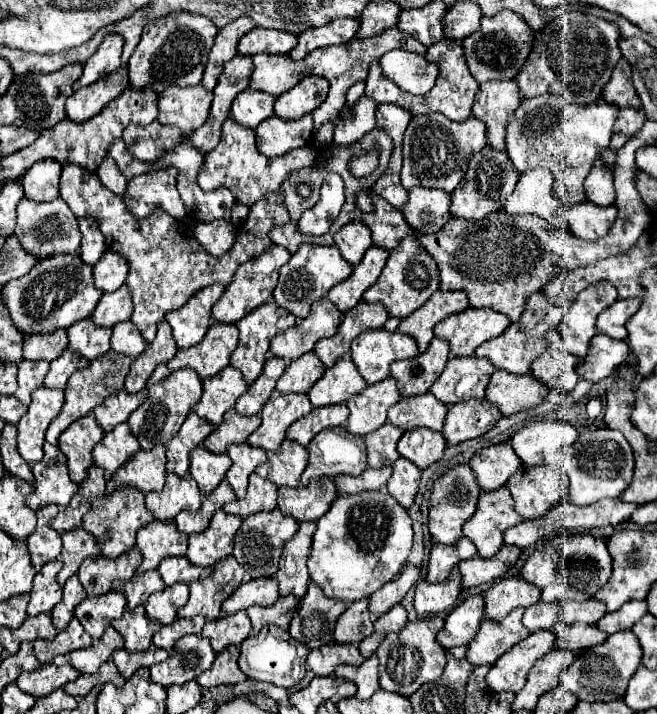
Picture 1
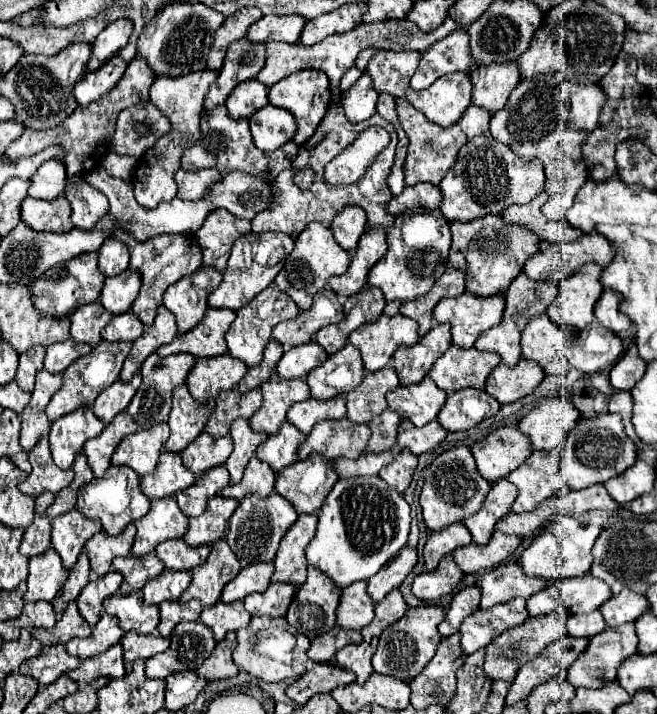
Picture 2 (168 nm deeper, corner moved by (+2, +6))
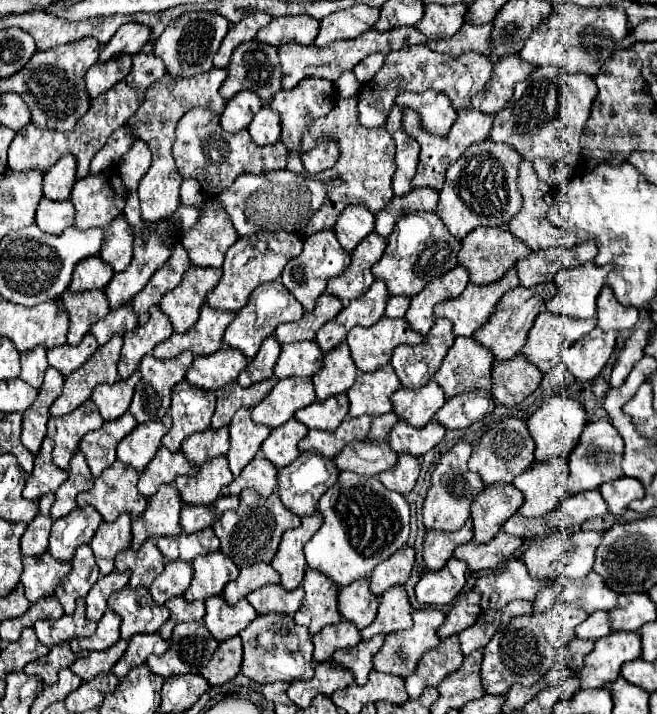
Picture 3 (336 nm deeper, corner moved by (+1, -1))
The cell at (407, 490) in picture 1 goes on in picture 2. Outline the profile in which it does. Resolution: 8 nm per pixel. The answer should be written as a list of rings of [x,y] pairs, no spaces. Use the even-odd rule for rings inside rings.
[[[402,449],[396,453],[394,461],[390,465],[386,465],[386,469],[382,469],[382,473],[378,473],[390,487],[394,487],[398,493],[404,493],[410,487],[412,481],[412,473],[418,465],[418,459],[414,453]]]

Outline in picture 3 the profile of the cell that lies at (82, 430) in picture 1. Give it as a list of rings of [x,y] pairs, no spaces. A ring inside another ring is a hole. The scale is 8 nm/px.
[[[87,400],[85,404],[81,404],[79,410],[73,410],[63,418],[49,418],[47,436],[55,442],[53,462],[59,468],[69,470],[69,462],[79,448],[79,440],[87,432],[97,430],[101,426],[103,426],[103,418],[99,416],[93,400]]]

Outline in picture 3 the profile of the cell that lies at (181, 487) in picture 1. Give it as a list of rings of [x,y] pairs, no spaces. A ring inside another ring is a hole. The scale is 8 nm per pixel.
[[[159,448],[151,464],[139,478],[139,492],[145,498],[151,498],[159,486],[173,484],[177,476],[195,476],[195,466],[183,456],[183,452],[169,452],[167,448]]]

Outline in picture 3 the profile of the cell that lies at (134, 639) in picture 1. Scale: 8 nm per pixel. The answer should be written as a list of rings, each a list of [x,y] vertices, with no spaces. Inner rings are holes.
[[[129,588],[115,592],[109,598],[109,610],[121,616],[121,638],[129,640],[133,634],[155,634],[169,618],[165,606],[157,606],[151,600],[147,588]]]

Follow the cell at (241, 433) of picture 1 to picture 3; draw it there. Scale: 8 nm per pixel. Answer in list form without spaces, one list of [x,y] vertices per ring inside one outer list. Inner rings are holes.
[[[275,378],[263,380],[259,384],[253,384],[249,388],[241,388],[239,384],[229,384],[227,388],[219,388],[217,394],[217,408],[211,418],[211,428],[219,430],[223,426],[229,426],[233,414],[239,408],[253,408],[257,406],[269,392],[269,388],[275,384]]]

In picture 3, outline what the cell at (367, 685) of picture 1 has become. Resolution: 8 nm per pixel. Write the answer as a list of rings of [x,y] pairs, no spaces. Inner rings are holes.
[[[377,634],[377,636],[373,636],[371,640],[361,640],[357,646],[353,646],[353,648],[343,648],[343,650],[339,650],[339,652],[335,652],[335,656],[333,656],[333,660],[339,664],[339,666],[343,666],[343,668],[347,668],[347,670],[351,670],[353,672],[353,676],[355,676],[355,682],[359,684],[359,686],[363,686],[363,684],[367,684],[367,680],[369,680],[369,674],[371,674],[371,670],[373,670],[373,656],[379,652],[379,648],[381,648],[381,644],[383,644],[383,634]]]

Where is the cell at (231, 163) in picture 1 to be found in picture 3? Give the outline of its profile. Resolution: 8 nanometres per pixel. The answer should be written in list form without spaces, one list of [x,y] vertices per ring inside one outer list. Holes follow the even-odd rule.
[[[193,108],[177,124],[177,140],[173,146],[173,158],[181,176],[197,178],[203,194],[213,196],[223,188],[229,188],[239,174],[267,174],[273,170],[283,170],[287,166],[289,150],[283,142],[271,146],[253,144],[247,130],[229,134],[221,128],[221,116],[207,112],[205,108]]]

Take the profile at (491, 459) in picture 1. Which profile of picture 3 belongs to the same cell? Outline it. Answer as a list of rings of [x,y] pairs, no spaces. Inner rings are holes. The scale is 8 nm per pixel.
[[[507,418],[507,420],[499,422],[493,430],[485,432],[481,436],[481,440],[473,446],[473,456],[469,460],[469,468],[481,476],[485,486],[509,484],[517,474],[521,474],[523,470],[527,470],[535,464],[533,450],[535,450],[535,442],[527,432],[525,422],[519,418]]]

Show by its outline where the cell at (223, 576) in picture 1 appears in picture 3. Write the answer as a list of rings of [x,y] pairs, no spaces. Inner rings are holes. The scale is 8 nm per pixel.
[[[211,552],[207,556],[199,556],[193,562],[193,580],[191,586],[185,590],[183,598],[187,602],[207,600],[211,596],[221,596],[227,582],[239,576],[239,568],[235,562],[221,552]]]

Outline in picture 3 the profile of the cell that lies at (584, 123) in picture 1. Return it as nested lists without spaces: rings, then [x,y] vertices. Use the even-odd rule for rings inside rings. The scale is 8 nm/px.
[[[557,66],[535,68],[527,80],[515,86],[515,94],[509,100],[507,108],[495,114],[495,122],[491,128],[491,140],[509,144],[517,150],[525,160],[547,160],[551,168],[557,162],[577,168],[579,160],[579,138],[583,134],[585,122],[589,120],[591,104],[597,96],[599,88],[595,80],[587,74],[565,74]]]

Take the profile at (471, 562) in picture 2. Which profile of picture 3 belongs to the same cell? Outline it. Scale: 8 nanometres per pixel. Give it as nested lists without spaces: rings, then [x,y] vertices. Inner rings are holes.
[[[499,532],[489,544],[475,544],[469,542],[465,546],[455,548],[455,558],[467,562],[471,572],[497,568],[501,562],[507,562],[511,554],[521,546],[519,536],[511,536],[505,532]]]

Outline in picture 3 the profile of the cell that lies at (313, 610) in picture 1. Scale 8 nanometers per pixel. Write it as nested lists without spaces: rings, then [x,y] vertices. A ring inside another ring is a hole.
[[[307,570],[303,578],[305,600],[295,612],[293,620],[299,626],[305,626],[309,634],[321,632],[329,624],[339,624],[341,614],[337,610],[339,586],[333,580],[327,580],[319,570]]]

